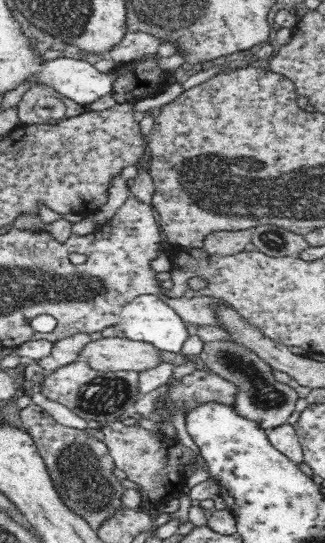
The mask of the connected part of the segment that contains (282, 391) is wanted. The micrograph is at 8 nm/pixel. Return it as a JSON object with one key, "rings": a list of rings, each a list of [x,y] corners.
{"rings":[[[206,342],[198,355],[212,374],[218,375],[236,385],[239,390],[233,407],[243,419],[258,422],[260,428],[268,431],[270,428],[285,424],[295,411],[299,399],[298,391],[291,385],[279,383],[273,377],[271,367],[258,357],[254,351],[239,342]]]}

